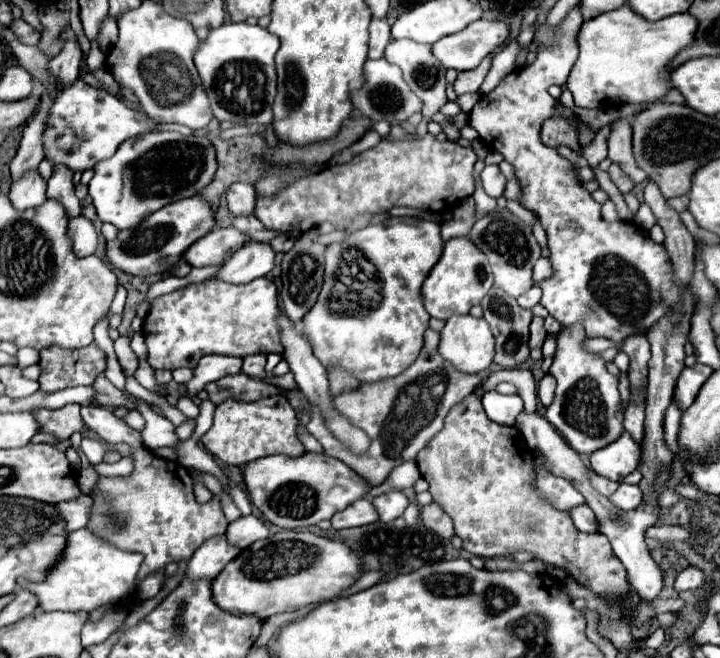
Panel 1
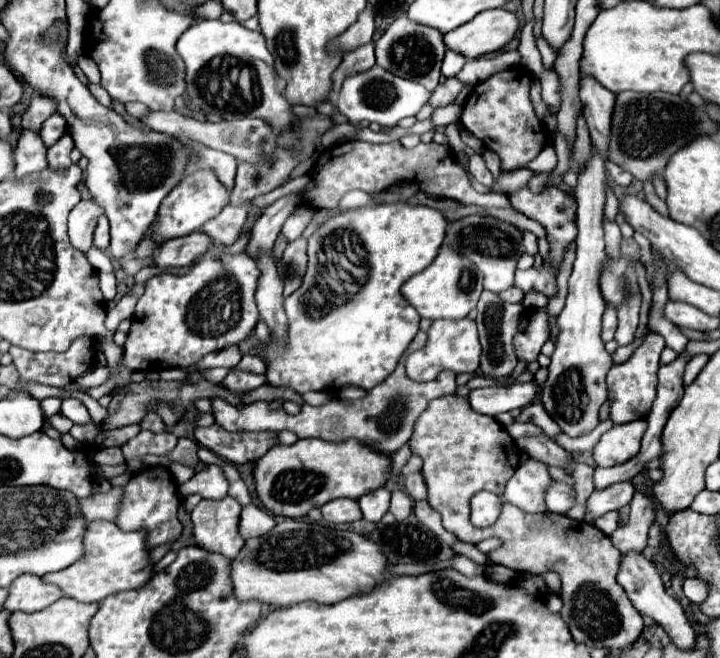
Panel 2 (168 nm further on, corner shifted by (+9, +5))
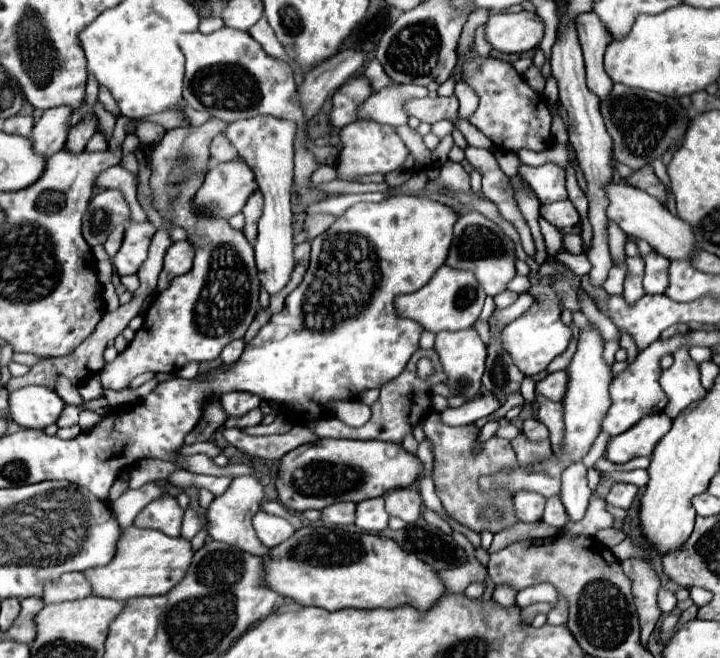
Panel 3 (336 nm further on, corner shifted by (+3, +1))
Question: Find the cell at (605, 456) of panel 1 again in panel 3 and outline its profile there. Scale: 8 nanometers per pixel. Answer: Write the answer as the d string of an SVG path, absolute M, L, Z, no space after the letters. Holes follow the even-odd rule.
M665 413L643 417L629 431L609 439L607 459L613 463L627 463L635 457L651 457L657 441L671 429L671 423L671 417Z

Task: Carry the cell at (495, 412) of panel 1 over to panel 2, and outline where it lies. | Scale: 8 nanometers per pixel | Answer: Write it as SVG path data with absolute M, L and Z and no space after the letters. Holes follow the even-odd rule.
M517 383L509 387L485 387L485 389L473 389L469 393L469 403L477 413L483 415L499 415L505 411L513 411L517 407L523 407L531 403L535 393L539 391L537 383Z

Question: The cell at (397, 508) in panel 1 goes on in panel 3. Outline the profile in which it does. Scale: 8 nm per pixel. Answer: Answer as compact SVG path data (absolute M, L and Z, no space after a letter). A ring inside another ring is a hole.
M375 497L375 499L367 499L361 501L357 505L355 511L355 525L363 531L369 533L379 533L387 527L387 511L385 511L385 499L383 497Z

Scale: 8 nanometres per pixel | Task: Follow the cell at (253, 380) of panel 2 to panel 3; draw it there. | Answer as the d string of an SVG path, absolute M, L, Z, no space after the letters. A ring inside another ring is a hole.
M233 391L233 393L221 395L219 403L221 403L223 411L227 413L227 417L243 417L251 409L259 407L261 399L257 395L251 395L251 393L237 393L237 391Z

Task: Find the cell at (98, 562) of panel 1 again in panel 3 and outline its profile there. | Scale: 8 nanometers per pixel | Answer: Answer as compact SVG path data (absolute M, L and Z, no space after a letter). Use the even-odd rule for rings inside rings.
M127 527L117 545L117 553L111 563L103 567L87 569L85 575L91 579L91 587L95 595L103 595L109 599L127 601L143 595L163 595L171 591L187 573L187 567L193 559L191 541L183 537L169 537L155 529L139 529Z

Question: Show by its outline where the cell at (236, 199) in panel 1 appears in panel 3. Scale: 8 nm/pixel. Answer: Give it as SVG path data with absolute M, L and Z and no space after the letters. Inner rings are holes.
M223 133L217 135L217 137L211 141L211 157L213 157L217 163L225 163L225 161L231 161L231 159L237 159L235 147L229 143L229 139L227 139Z

